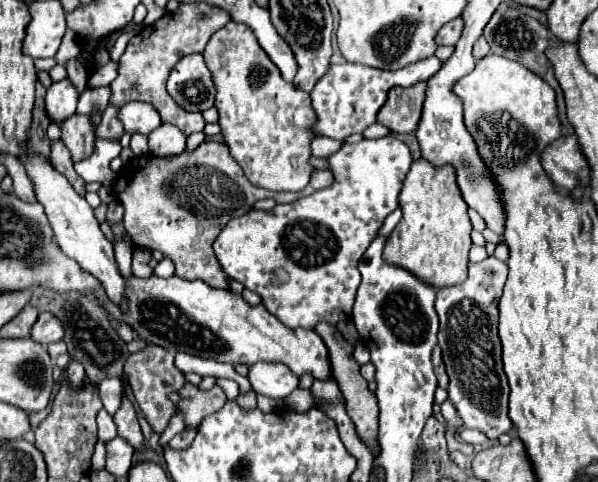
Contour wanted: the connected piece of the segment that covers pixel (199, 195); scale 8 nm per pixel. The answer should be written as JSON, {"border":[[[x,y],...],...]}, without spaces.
{"border":[[[206,140],[194,152],[170,158],[140,156],[118,172],[114,194],[124,204],[124,226],[134,246],[160,250],[176,264],[176,276],[202,280],[212,288],[228,288],[212,242],[234,216],[244,216],[260,192],[248,182],[238,162],[222,142]]]}

